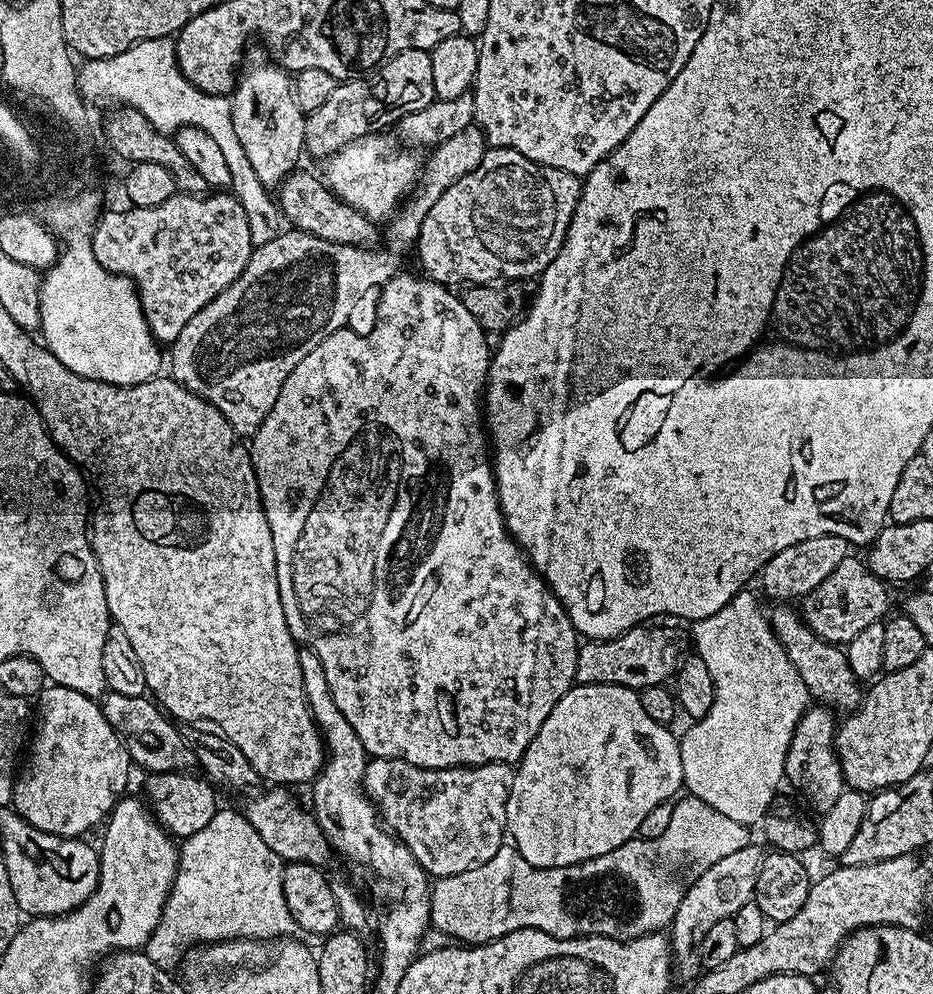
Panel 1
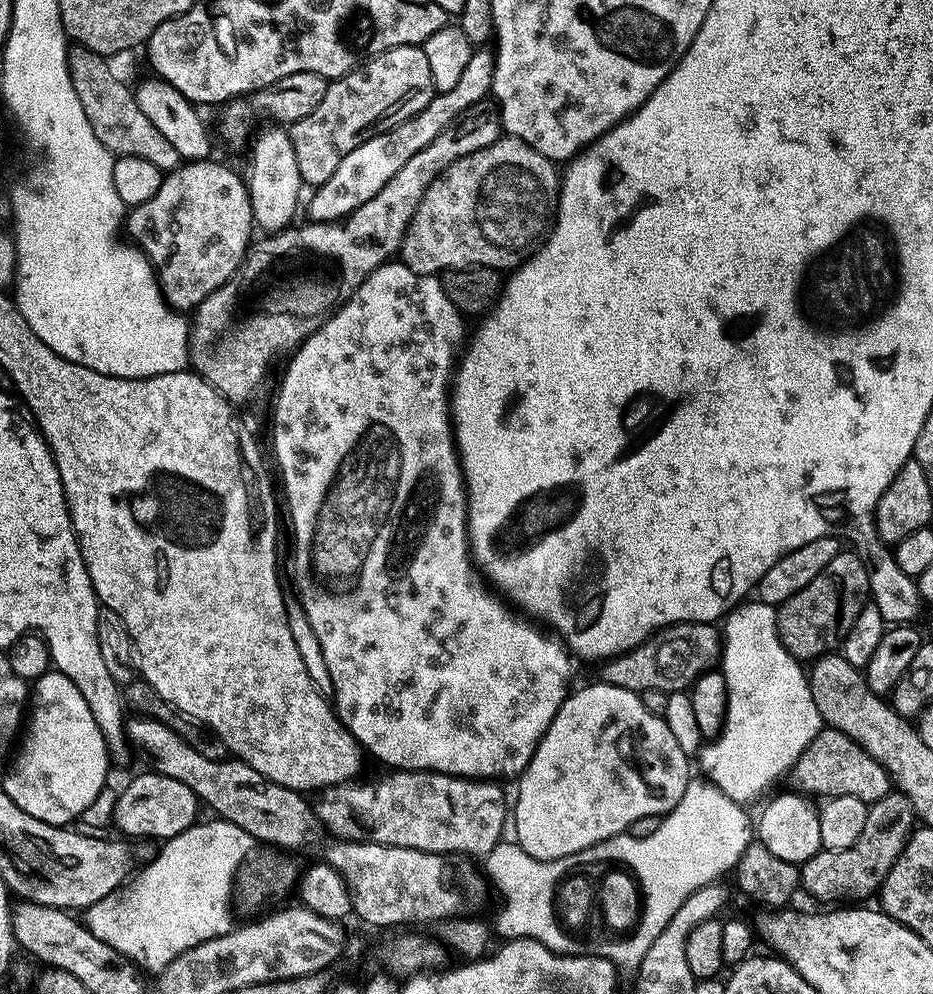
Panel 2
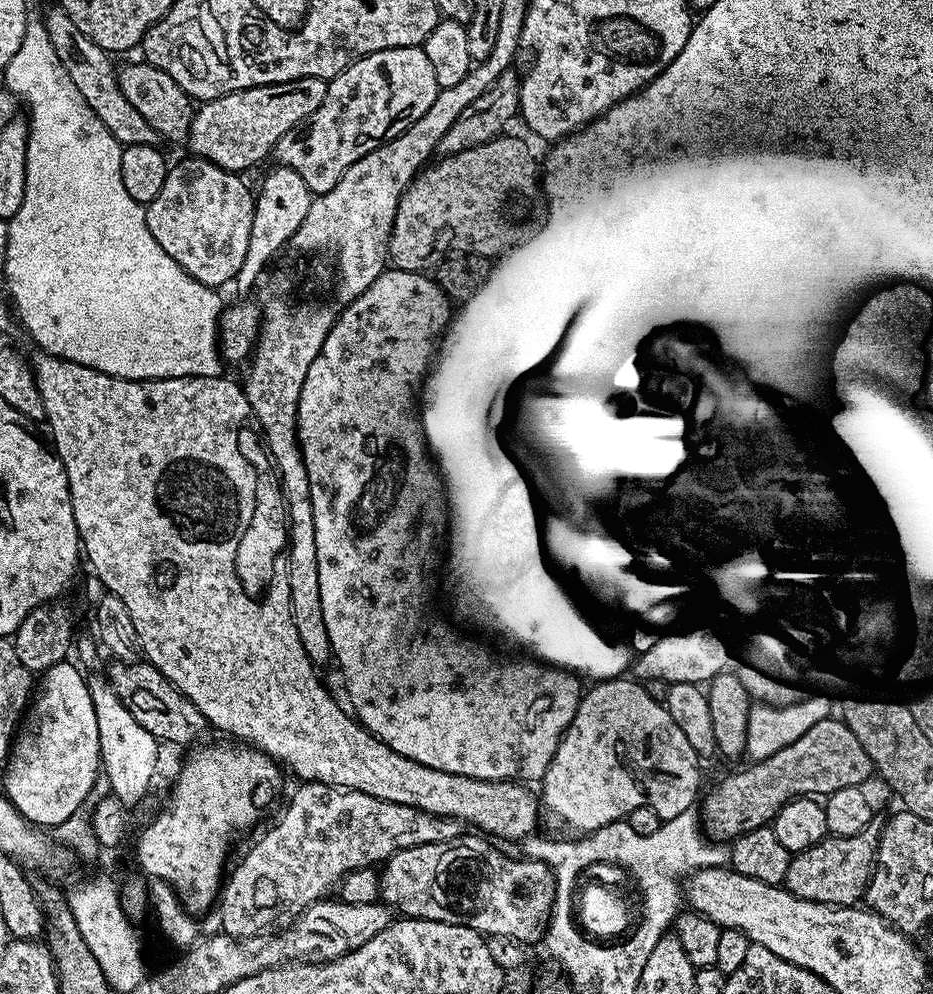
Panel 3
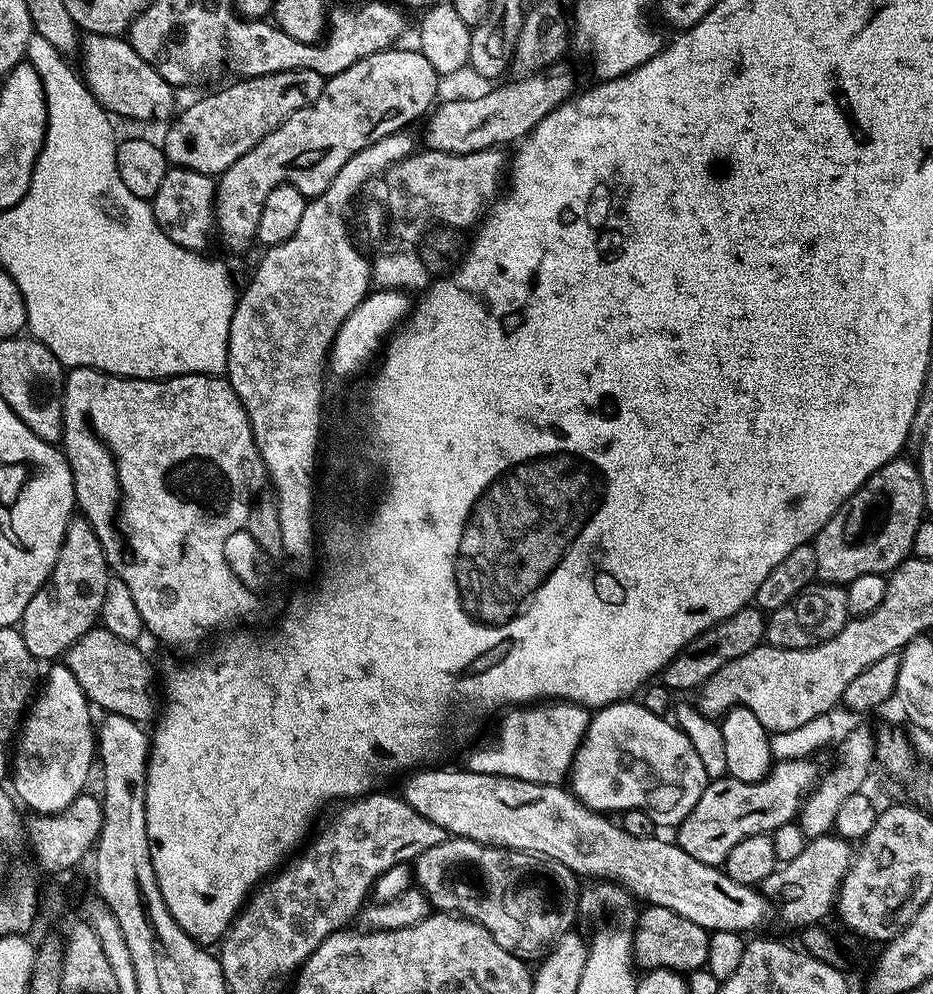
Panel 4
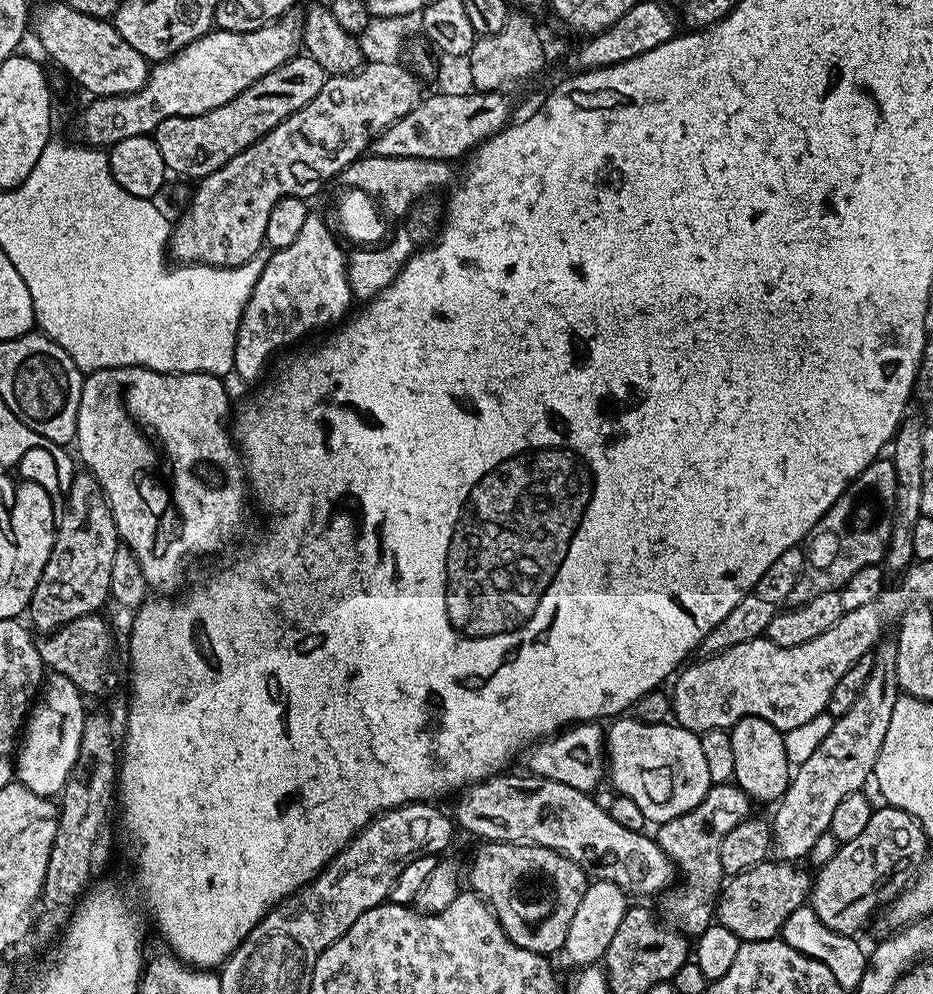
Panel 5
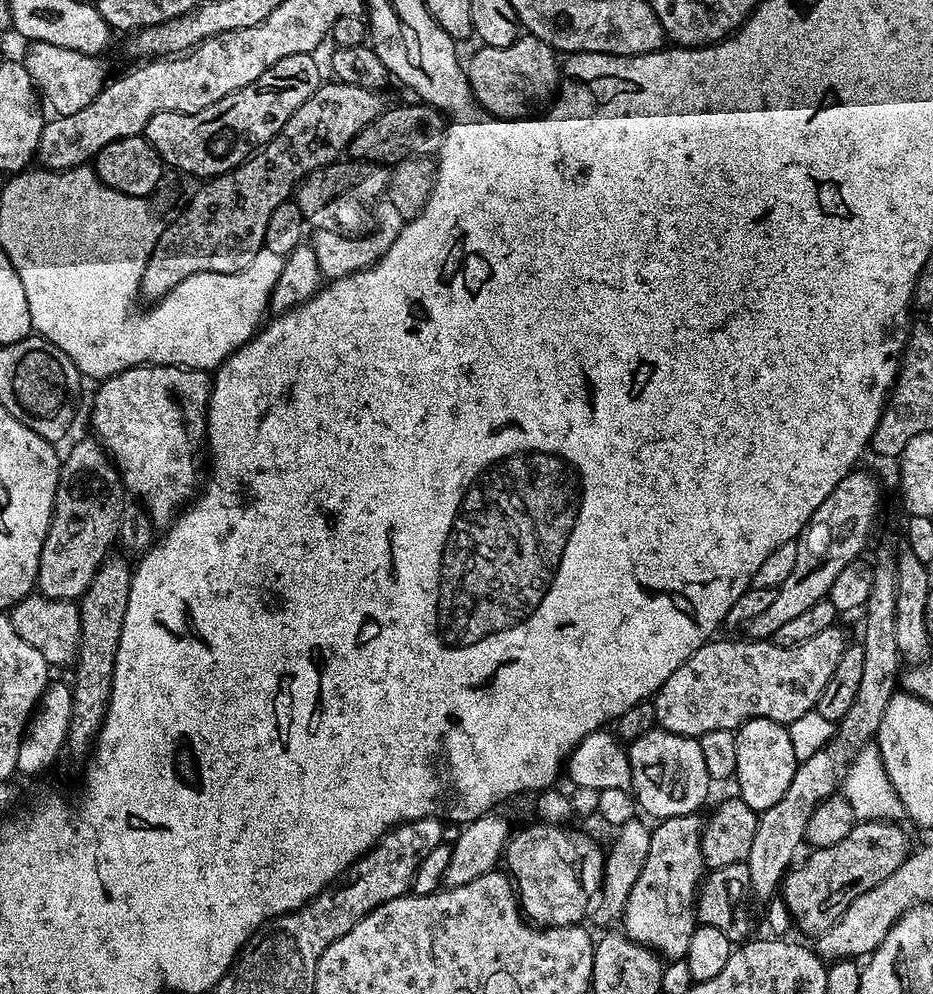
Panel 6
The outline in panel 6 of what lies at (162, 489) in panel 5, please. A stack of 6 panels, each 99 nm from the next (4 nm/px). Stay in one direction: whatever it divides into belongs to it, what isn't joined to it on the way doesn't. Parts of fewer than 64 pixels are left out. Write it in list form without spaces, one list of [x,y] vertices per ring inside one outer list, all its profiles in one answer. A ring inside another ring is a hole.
[[[154,364],[127,368],[116,376],[108,376],[105,381],[91,397],[95,439],[104,445],[113,463],[118,465],[125,489],[131,495],[133,492],[136,495],[133,497],[150,513],[151,523],[167,526],[177,515],[178,507],[172,500],[156,500],[160,488],[172,496],[184,496],[201,483],[192,452],[203,449],[206,444],[212,380],[204,370]],[[159,472],[164,475],[161,484],[156,481]]]

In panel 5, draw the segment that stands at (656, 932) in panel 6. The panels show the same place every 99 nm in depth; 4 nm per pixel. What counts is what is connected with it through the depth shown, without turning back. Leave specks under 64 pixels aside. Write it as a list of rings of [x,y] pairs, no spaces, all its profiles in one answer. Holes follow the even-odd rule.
[[[735,783],[713,784],[702,802],[698,802],[698,806],[678,818],[670,818],[655,829],[657,846],[668,855],[679,875],[680,872],[684,875],[684,885],[681,888],[673,887],[659,897],[658,912],[664,923],[672,925],[683,936],[701,936],[713,924],[714,901],[726,876],[720,861],[722,838],[726,838],[726,834],[734,830],[738,822],[749,819],[753,815],[752,808],[753,801]]]

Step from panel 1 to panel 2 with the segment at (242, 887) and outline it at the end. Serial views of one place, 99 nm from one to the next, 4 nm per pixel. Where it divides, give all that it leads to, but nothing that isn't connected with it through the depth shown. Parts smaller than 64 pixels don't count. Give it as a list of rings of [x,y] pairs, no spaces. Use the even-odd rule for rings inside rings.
[[[219,818],[211,819],[206,821],[205,824],[203,822],[192,824],[176,837],[163,841],[159,845],[160,853],[141,872],[139,869],[123,887],[115,892],[111,892],[106,898],[102,898],[102,902],[94,902],[88,908],[83,909],[82,923],[85,928],[90,930],[90,934],[94,934],[94,938],[106,942],[106,946],[118,950],[118,954],[122,954],[126,959],[134,961],[145,973],[159,974],[162,969],[170,966],[184,951],[190,950],[202,942],[210,942],[232,931],[234,928],[234,922],[232,922],[232,912],[234,913],[234,885],[237,881],[238,873],[244,868],[249,857],[253,855],[251,852],[254,838],[250,834],[246,834],[246,830],[242,830],[242,826],[234,826],[234,822],[226,822]]]

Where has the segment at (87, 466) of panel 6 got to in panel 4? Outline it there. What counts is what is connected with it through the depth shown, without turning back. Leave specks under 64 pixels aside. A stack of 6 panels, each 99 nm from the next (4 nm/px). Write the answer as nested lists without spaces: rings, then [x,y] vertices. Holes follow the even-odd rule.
[[[73,518],[68,523],[64,541],[58,550],[58,562],[54,562],[50,578],[38,594],[26,602],[26,610],[20,615],[20,633],[26,642],[26,650],[30,650],[36,661],[59,661],[70,646],[78,642],[78,638],[97,627],[109,579],[108,560],[92,523],[83,518]]]

